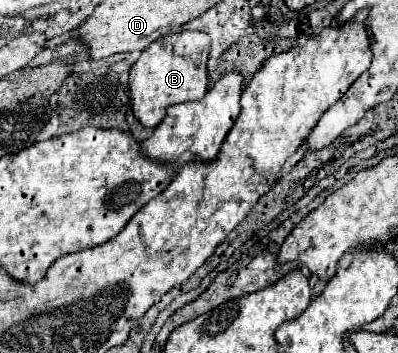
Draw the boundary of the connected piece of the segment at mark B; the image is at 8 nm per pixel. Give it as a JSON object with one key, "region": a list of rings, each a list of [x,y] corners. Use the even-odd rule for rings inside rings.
{"region":[[[175,32],[145,48],[129,72],[131,110],[143,128],[157,128],[167,116],[167,106],[201,100],[207,92],[205,62],[209,56],[209,36],[205,32]]]}

